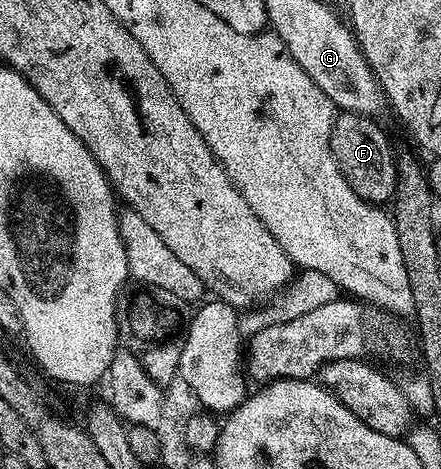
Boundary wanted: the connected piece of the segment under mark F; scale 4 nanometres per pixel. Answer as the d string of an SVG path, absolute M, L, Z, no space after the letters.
M341 111L332 127L332 149L350 186L368 204L384 206L396 195L396 160L388 136L371 116Z

